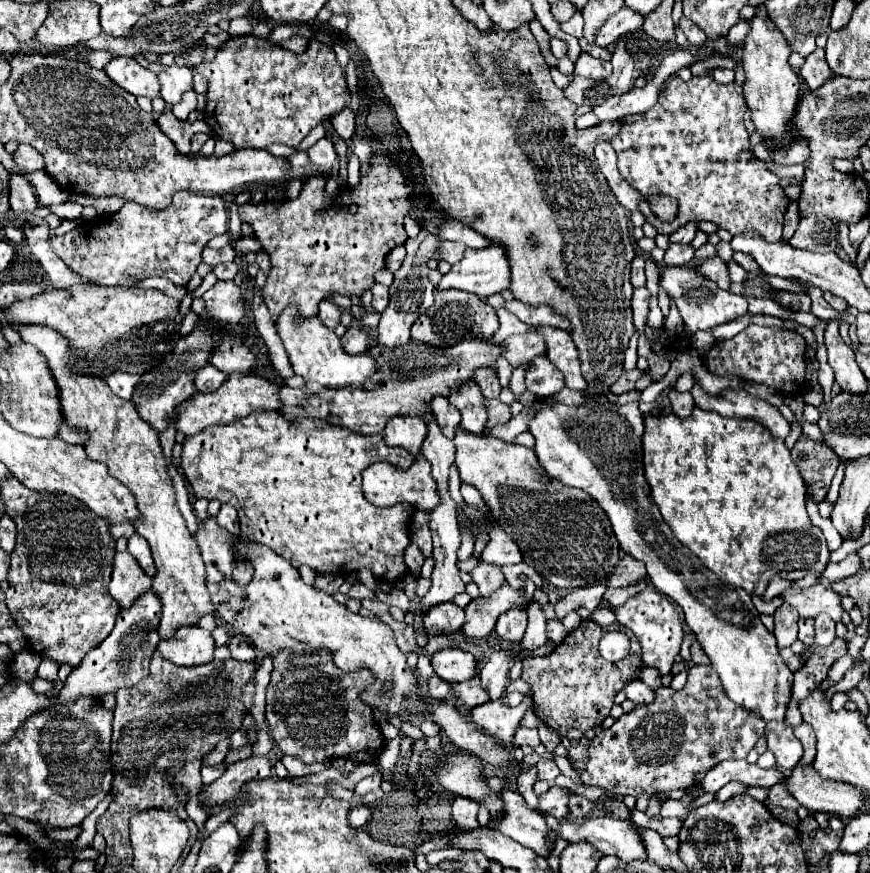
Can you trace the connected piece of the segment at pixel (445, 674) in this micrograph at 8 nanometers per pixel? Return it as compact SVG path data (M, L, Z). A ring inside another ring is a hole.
M442 649L432 655L432 669L450 683L462 683L476 675L478 661L460 649Z

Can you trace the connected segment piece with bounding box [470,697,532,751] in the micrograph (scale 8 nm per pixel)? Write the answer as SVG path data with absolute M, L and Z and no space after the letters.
M526 697L518 707L508 707L498 699L498 701L488 701L486 705L474 707L470 715L478 727L482 727L492 737L496 737L506 749L514 751L514 745L512 745L514 731L530 707L532 707L530 697Z

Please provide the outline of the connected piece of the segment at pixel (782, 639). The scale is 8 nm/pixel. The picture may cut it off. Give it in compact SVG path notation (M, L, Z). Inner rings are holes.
M782 605L778 613L774 613L774 637L778 639L778 647L790 647L798 637L798 611L790 605Z

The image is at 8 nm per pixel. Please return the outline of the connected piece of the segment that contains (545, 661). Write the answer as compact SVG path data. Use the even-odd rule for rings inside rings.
M582 621L578 629L568 633L568 637L556 645L556 649L550 655L544 657L534 657L526 655L524 657L524 671L522 679L530 685L532 689L532 699L534 699L534 713L540 717L544 725L554 729L558 735L564 735L570 729L580 729L588 731L606 719L614 705L614 697L618 691L622 691L622 685L626 681L634 681L640 677L640 669L644 667L642 661L642 651L640 643L636 637L632 637L632 651L636 655L630 655L626 661L606 661L598 653L598 641L606 631L612 631L610 627L600 627L594 621Z

